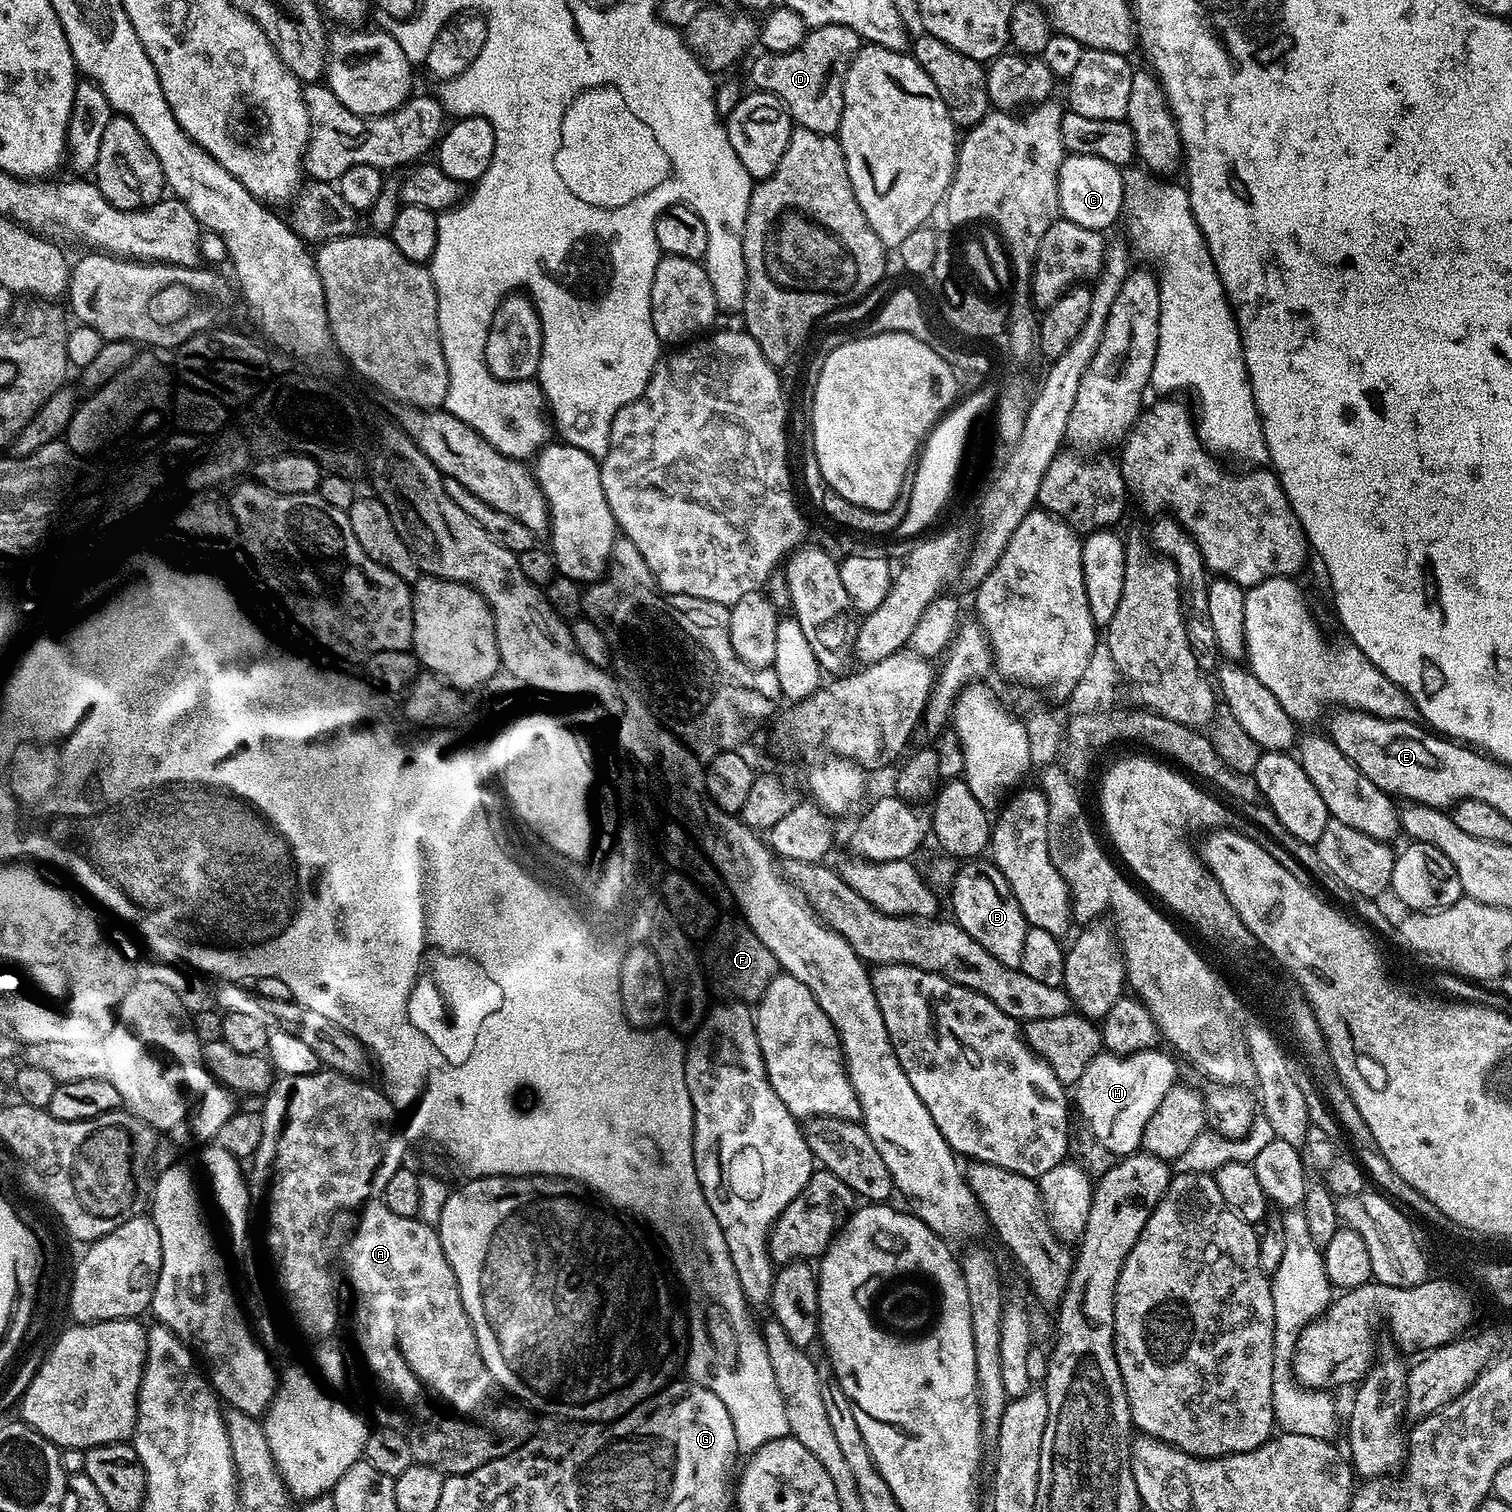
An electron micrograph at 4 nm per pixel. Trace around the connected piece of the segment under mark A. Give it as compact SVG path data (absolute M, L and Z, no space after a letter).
M380 1198L373 1199L363 1205L359 1209L358 1215L360 1217L356 1220L356 1229L353 1230L352 1237L344 1244L342 1272L346 1277L347 1287L348 1284L352 1287L352 1296L356 1299L356 1340L360 1343L364 1364L368 1367L373 1382L376 1383L376 1401L372 1404L373 1410L376 1411L375 1423L386 1428L397 1428L408 1439L415 1463L437 1465L440 1471L445 1474L473 1472L478 1466L488 1464L492 1460L504 1456L507 1452L511 1452L517 1441L525 1435L524 1423L527 1422L528 1416L516 1404L507 1404L504 1400L492 1400L497 1385L478 1350L478 1338L474 1334L474 1326L462 1306L462 1294L458 1290L454 1270L450 1266L450 1262L446 1262L446 1254L442 1250L439 1231L433 1225L425 1224L415 1216L394 1214Z

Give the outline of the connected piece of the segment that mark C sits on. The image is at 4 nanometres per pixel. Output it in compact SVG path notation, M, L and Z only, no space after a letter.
M1091 154L1065 155L1062 166L1058 170L1058 202L1060 203L1060 216L1074 222L1074 226L1086 226L1086 230L1104 232L1115 222L1121 219L1126 208L1124 199L1124 172L1121 165L1106 162L1106 158L1093 158Z

